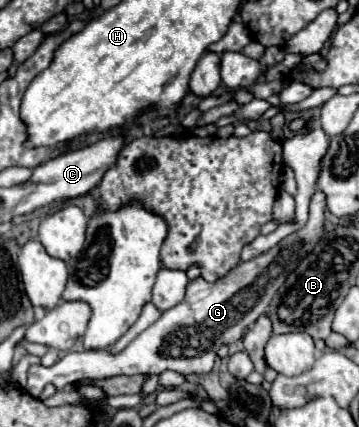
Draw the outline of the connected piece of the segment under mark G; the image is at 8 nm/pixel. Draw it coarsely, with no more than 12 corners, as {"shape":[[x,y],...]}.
{"shape":[[307,224],[209,284],[187,284],[125,350],[31,366],[25,392],[165,370],[207,374],[325,234]]}

